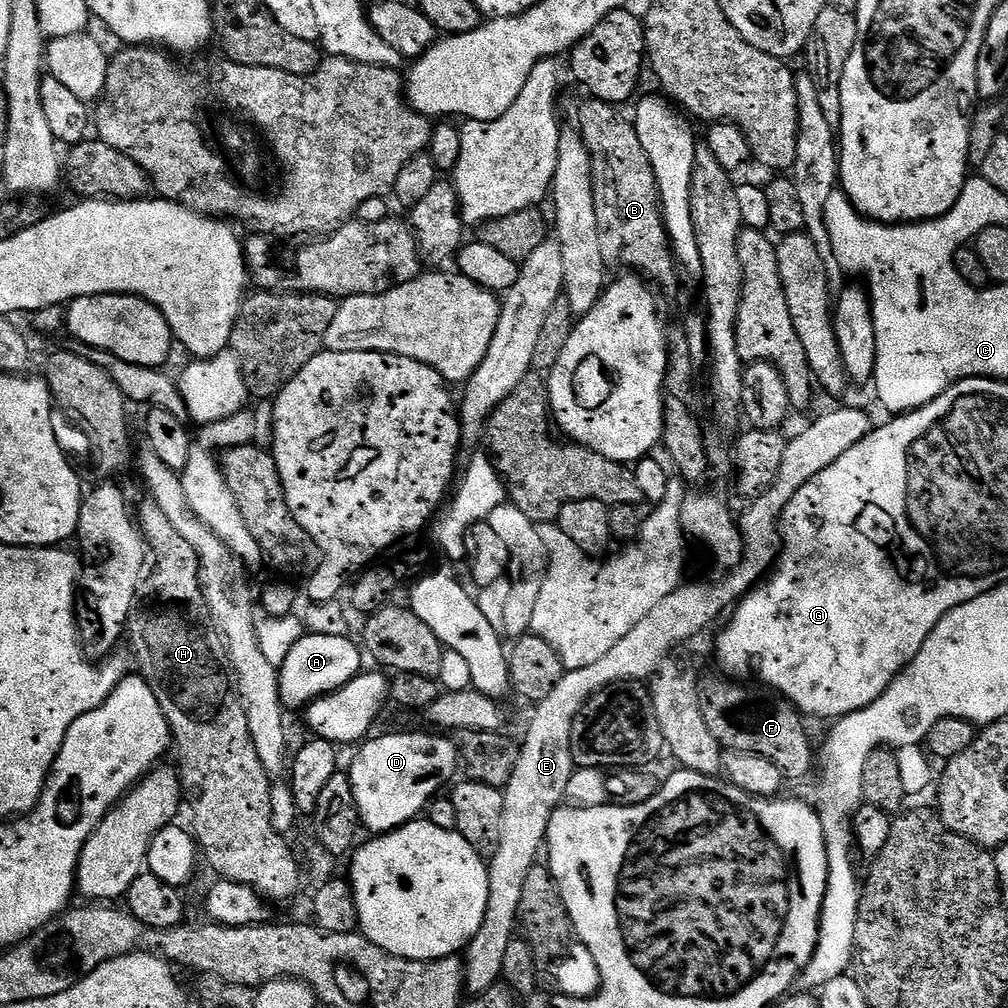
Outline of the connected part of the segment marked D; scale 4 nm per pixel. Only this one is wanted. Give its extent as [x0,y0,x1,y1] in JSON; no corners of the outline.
[350,732,462,834]

